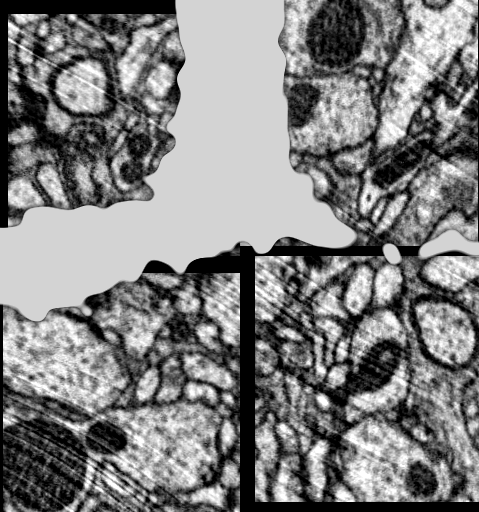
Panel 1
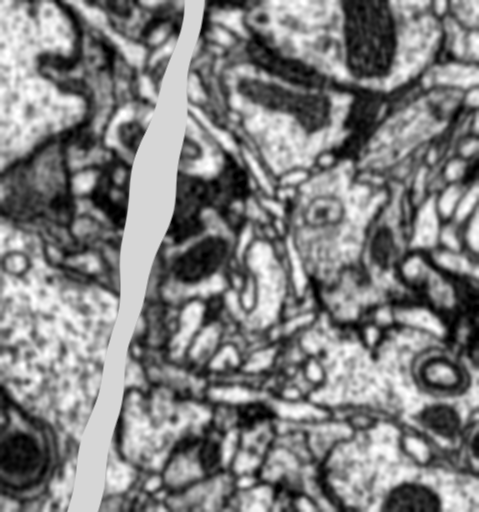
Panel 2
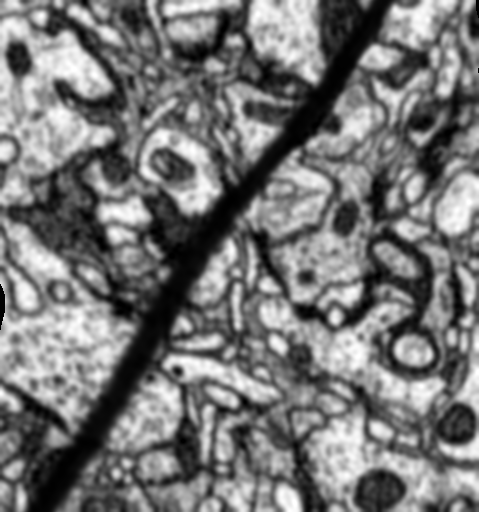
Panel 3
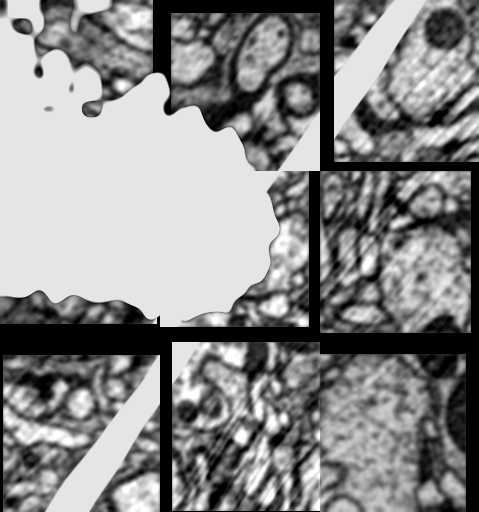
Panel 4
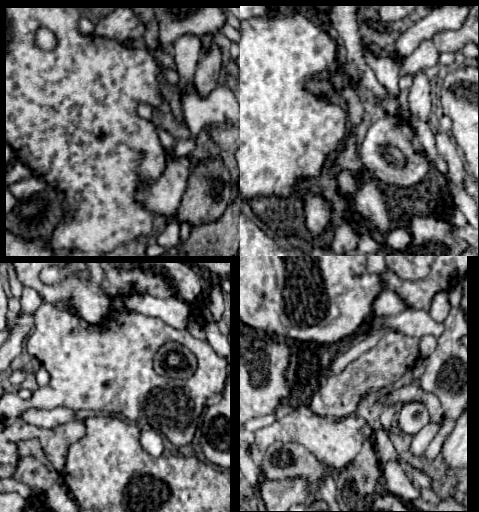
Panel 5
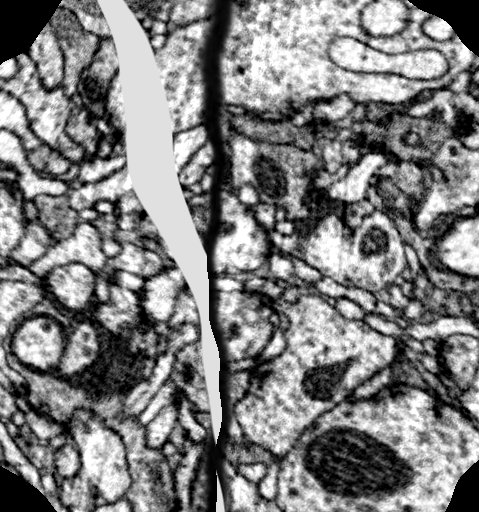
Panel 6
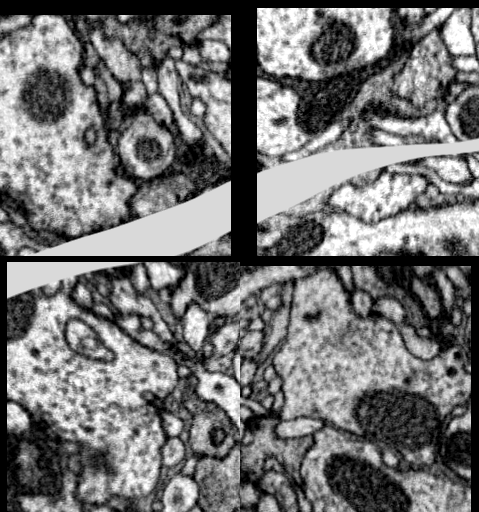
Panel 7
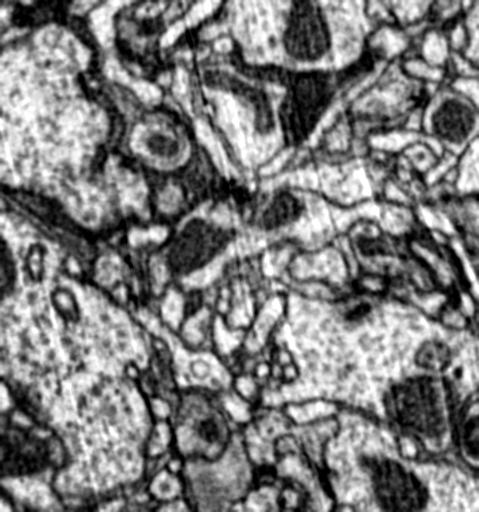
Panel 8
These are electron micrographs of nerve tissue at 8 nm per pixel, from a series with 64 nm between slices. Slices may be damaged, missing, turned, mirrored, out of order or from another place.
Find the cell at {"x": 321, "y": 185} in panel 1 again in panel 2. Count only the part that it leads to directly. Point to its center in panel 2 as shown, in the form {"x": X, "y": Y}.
{"x": 325, "y": 254}

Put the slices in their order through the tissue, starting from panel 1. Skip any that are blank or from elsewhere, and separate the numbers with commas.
1, 4, 6, 3, 2, 5, 8, 7

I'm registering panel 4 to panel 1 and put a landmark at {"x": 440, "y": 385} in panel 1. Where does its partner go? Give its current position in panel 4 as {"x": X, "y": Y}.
{"x": 308, "y": 32}

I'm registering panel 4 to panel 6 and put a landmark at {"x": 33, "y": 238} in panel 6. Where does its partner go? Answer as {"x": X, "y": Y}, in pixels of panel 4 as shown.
{"x": 383, "y": 105}

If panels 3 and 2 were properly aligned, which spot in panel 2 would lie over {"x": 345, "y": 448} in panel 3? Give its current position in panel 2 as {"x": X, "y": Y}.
{"x": 376, "y": 461}

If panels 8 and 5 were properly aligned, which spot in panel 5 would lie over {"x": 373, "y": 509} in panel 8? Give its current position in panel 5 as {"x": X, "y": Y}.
{"x": 117, "y": 508}

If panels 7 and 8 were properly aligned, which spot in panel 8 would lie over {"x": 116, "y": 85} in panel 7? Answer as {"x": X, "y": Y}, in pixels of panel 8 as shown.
{"x": 130, "y": 88}

